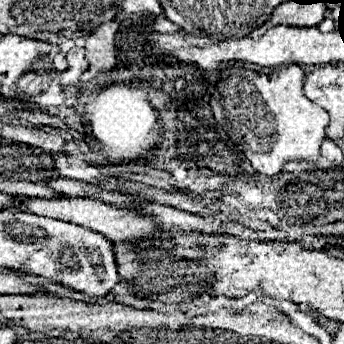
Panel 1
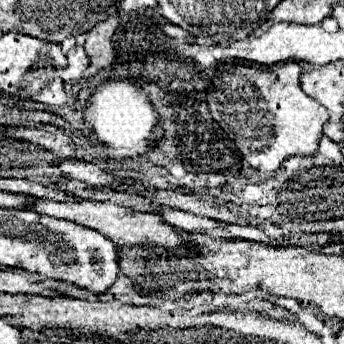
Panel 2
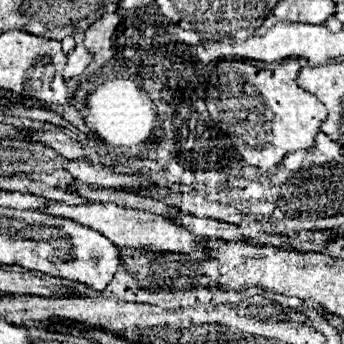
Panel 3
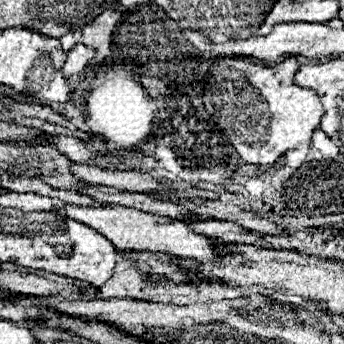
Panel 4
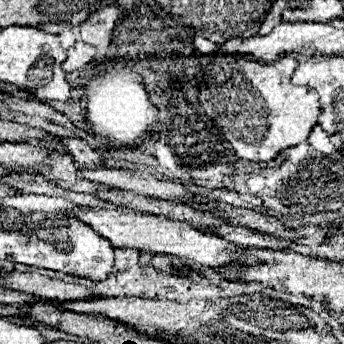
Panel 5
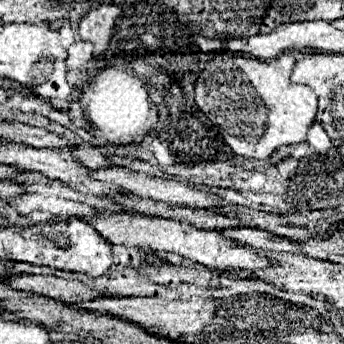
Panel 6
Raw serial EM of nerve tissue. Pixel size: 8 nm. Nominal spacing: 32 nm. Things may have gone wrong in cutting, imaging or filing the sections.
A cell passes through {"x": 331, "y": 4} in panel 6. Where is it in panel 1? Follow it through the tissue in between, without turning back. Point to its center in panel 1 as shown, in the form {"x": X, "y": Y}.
{"x": 308, "y": 9}

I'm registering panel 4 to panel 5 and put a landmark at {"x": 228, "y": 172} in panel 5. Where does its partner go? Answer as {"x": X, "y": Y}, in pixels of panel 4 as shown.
{"x": 228, "y": 172}

